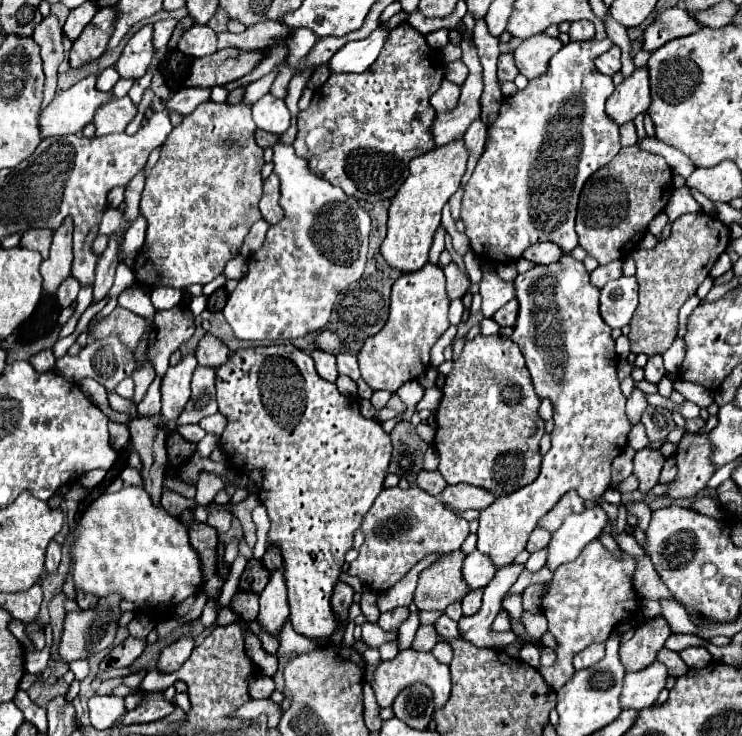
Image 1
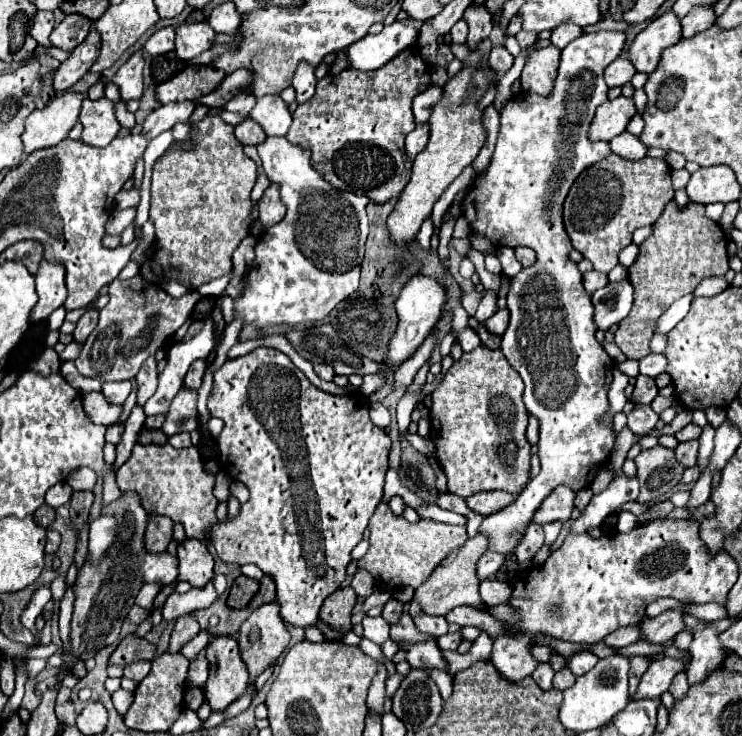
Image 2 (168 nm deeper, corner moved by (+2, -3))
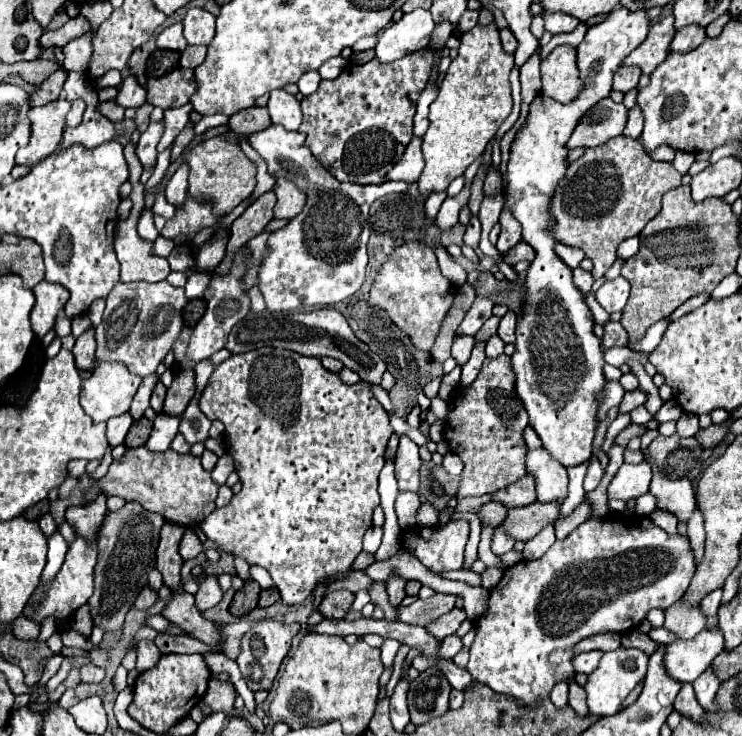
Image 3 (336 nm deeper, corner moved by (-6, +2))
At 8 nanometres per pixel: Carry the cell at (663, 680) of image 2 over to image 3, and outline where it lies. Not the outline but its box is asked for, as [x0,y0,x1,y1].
[666,628,724,682]

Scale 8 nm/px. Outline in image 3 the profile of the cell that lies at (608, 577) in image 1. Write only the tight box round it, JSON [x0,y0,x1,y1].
[468,516,696,706]

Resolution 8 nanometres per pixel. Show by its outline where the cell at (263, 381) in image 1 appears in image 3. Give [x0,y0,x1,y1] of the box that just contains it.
[198,348,392,604]

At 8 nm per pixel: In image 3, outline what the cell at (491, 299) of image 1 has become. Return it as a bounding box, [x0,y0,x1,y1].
[454,296,494,336]

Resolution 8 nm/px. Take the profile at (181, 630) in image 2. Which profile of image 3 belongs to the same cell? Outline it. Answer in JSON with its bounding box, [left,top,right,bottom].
[196,576,222,612]

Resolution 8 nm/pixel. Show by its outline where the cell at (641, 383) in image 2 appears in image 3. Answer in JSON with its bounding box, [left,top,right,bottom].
[618,390,646,414]

